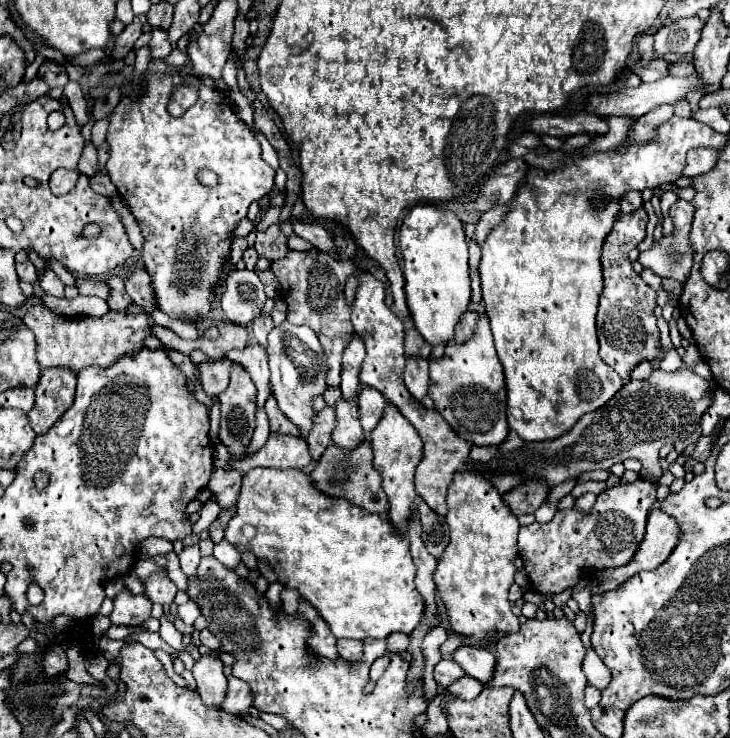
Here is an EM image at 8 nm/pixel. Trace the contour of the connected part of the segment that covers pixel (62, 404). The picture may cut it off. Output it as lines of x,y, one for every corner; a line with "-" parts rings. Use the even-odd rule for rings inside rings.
44,369
40,383
36,385
36,403
28,413
30,425
38,435
44,435
52,429
52,423
68,411
74,403
76,375
72,371

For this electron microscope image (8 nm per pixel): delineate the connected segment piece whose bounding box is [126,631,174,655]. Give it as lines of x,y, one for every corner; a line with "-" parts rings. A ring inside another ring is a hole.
148,631
146,633
132,633
132,635
126,637
126,641
130,641
130,639
138,639
138,643
146,645
148,649
164,649
170,655
174,653
174,649
160,637
160,633
148,633

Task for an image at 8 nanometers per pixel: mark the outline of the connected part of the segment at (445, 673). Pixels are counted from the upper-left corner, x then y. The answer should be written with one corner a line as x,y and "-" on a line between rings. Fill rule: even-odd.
442,659
436,667
434,667
434,679
440,687
448,687
452,685
456,679
464,677
464,671
460,669
460,665
454,659

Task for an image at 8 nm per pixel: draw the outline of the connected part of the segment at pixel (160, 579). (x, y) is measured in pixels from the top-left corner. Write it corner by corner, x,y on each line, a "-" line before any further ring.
154,573
144,585
146,585
146,597
152,603
160,603
164,607
174,603
174,595
176,595
178,587
168,577
164,577
160,573

